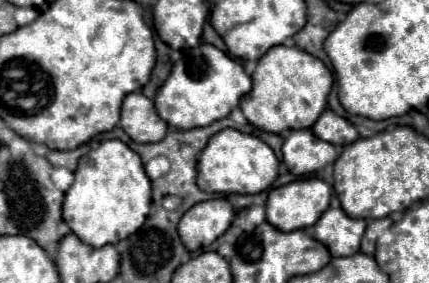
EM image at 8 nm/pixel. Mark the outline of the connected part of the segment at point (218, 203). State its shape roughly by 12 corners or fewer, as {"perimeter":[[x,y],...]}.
{"perimeter":[[227,199],[201,201],[181,217],[179,237],[201,251],[229,229]]}

